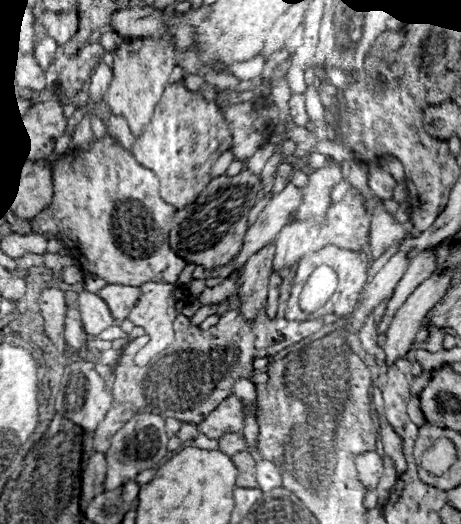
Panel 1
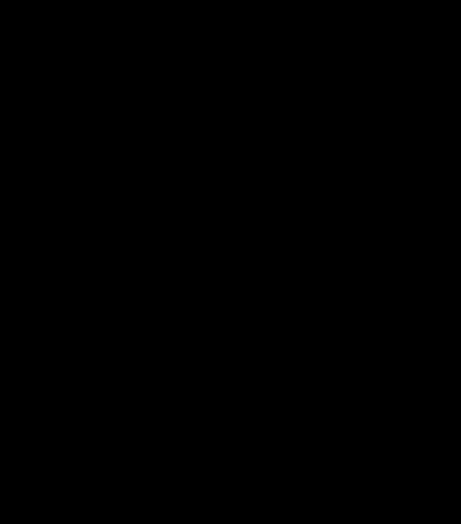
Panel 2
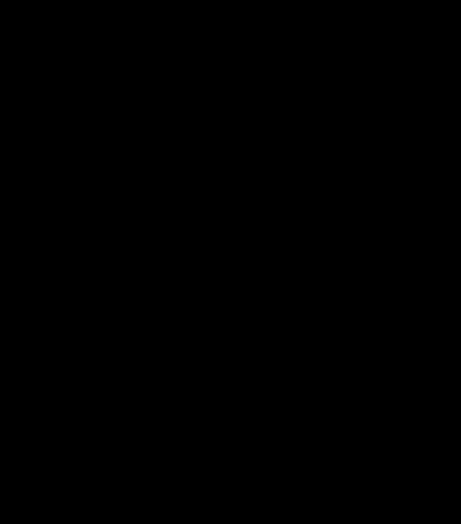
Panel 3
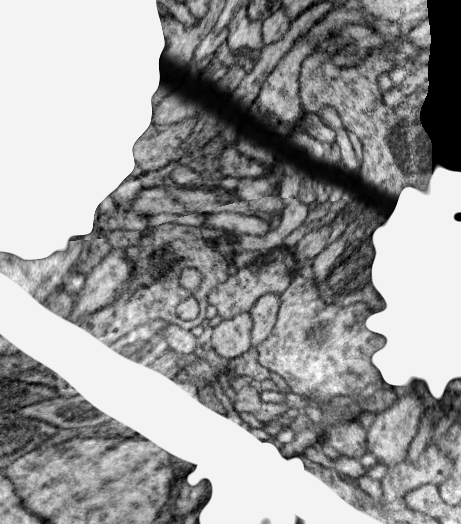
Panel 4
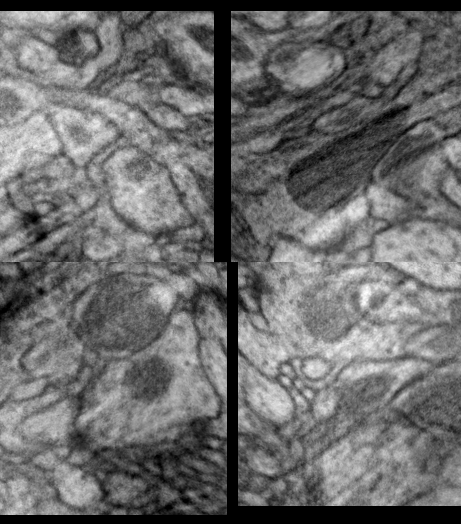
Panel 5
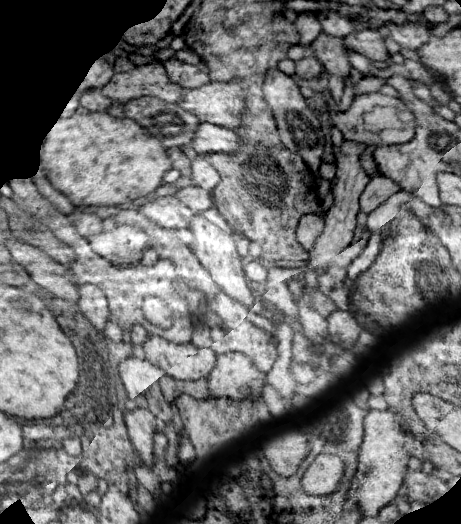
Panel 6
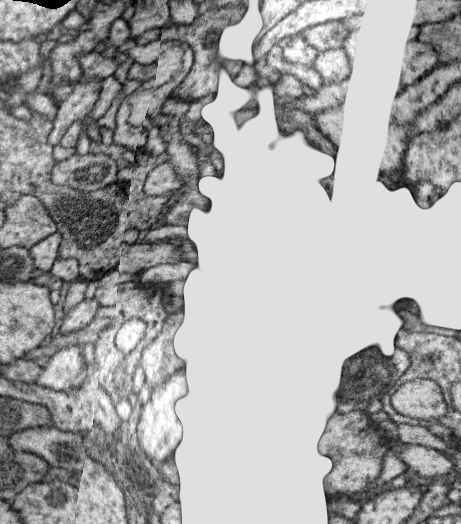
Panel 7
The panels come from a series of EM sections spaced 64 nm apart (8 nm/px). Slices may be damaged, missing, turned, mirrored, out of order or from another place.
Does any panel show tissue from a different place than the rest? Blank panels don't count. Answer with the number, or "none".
none

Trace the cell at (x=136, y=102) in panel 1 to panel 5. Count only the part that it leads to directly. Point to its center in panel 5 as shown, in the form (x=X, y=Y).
(x=8, y=415)

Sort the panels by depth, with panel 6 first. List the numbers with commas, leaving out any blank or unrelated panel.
6, 7, 4, 5, 1

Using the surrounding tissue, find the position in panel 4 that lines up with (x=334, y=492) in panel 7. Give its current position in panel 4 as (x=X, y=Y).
(x=343, y=394)

